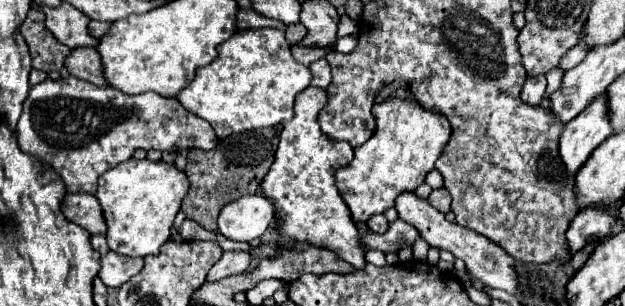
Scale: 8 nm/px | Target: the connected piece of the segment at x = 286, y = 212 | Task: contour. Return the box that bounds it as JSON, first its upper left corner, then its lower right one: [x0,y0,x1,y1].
[260,86,366,270]

